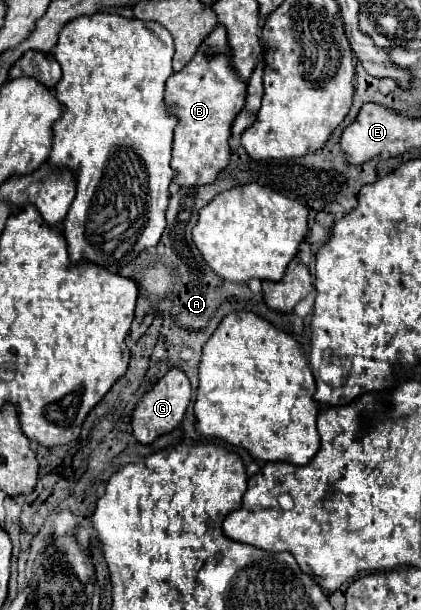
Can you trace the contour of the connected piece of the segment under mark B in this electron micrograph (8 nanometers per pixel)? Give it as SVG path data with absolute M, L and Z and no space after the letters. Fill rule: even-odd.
M218 25L218 27L210 33L210 37L206 37L206 41L200 45L200 49L198 49L198 51L196 51L196 55L192 57L190 65L186 65L182 71L178 71L178 73L170 75L170 79L166 81L166 107L170 109L170 115L174 115L174 117L178 119L178 125L176 125L176 129L174 129L174 155L172 155L172 169L174 169L176 173L174 173L174 181L172 181L172 183L176 183L176 185L180 185L180 187L208 185L210 181L214 181L214 179L216 179L216 175L218 175L222 169L226 169L226 165L230 163L230 145L228 145L230 129L232 129L232 123L234 123L236 113L238 113L238 111L242 111L244 101L246 101L246 83L244 83L244 81L240 81L240 79L238 79L238 75L234 73L234 69L230 67L230 45L228 45L228 41L226 41L226 29L224 29L222 25Z

